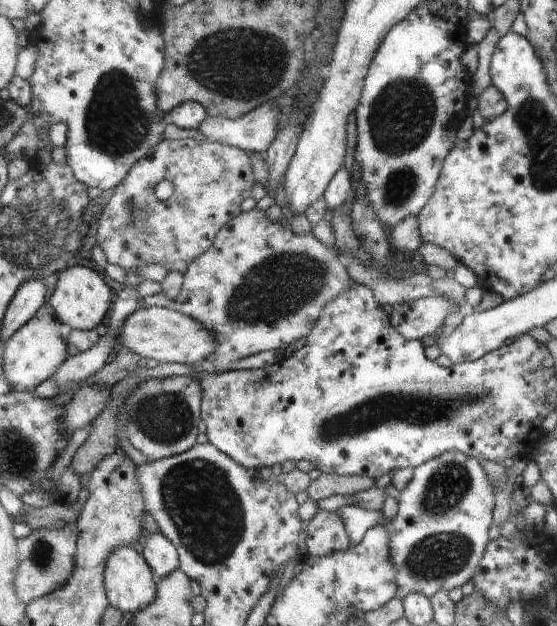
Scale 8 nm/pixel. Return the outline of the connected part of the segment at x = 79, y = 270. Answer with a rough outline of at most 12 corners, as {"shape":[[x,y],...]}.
{"shape":[[95,271],[60,272],[50,303],[61,323],[89,331],[111,291]]}

